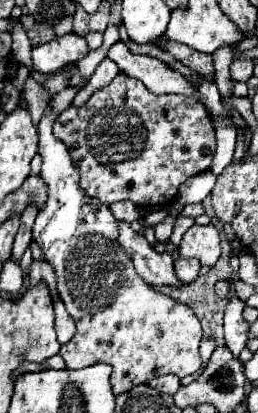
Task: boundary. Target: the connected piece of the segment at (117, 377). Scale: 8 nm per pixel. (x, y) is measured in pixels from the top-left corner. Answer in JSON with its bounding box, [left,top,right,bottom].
[33,108,203,396]

